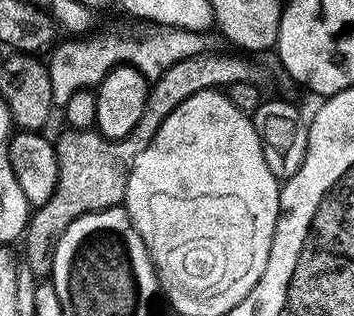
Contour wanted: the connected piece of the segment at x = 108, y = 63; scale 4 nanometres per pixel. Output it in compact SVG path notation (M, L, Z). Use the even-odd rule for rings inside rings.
M158 27L150 31L141 36L127 36L117 32L94 33L66 39L67 42L61 45L58 43L50 53L51 60L47 62L54 105L64 106L75 92L94 89L118 65L131 65L152 82L179 60L204 53L208 49L208 37L198 31L173 27Z

